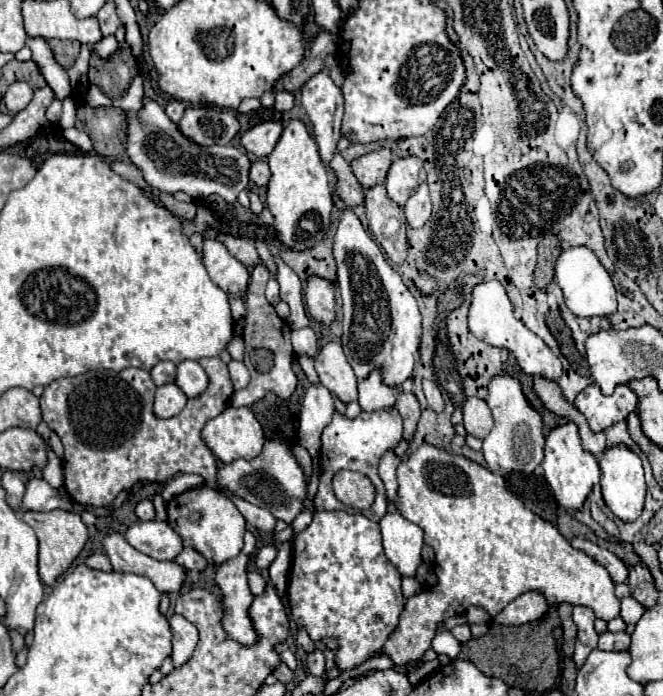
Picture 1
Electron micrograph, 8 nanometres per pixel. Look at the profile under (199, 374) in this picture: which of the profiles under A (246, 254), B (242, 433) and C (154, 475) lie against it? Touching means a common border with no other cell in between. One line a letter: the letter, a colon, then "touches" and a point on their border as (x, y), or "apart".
A: apart
B: apart
C: touches (207, 378)

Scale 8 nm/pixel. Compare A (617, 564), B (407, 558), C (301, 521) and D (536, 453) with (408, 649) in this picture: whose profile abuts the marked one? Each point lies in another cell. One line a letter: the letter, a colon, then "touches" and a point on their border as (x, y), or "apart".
A: touches (594, 559)
B: touches (414, 523)
C: apart
D: touches (494, 471)

